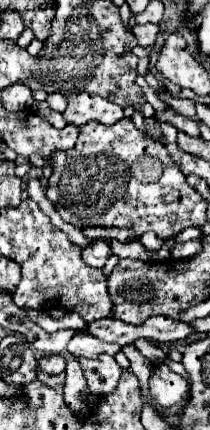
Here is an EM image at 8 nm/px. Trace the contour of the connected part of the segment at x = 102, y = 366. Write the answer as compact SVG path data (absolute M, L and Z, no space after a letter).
M100 355L98 359L78 359L88 381L88 389L94 395L112 393L122 377L120 365L110 355Z

